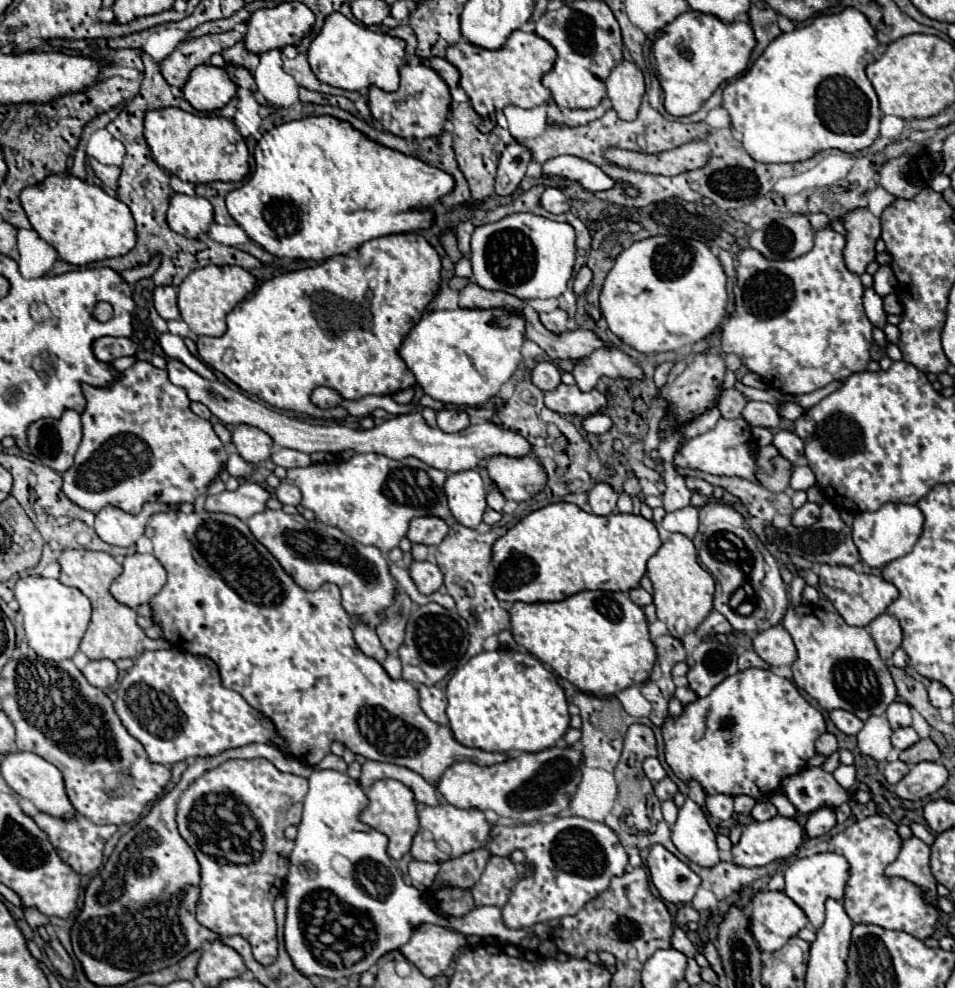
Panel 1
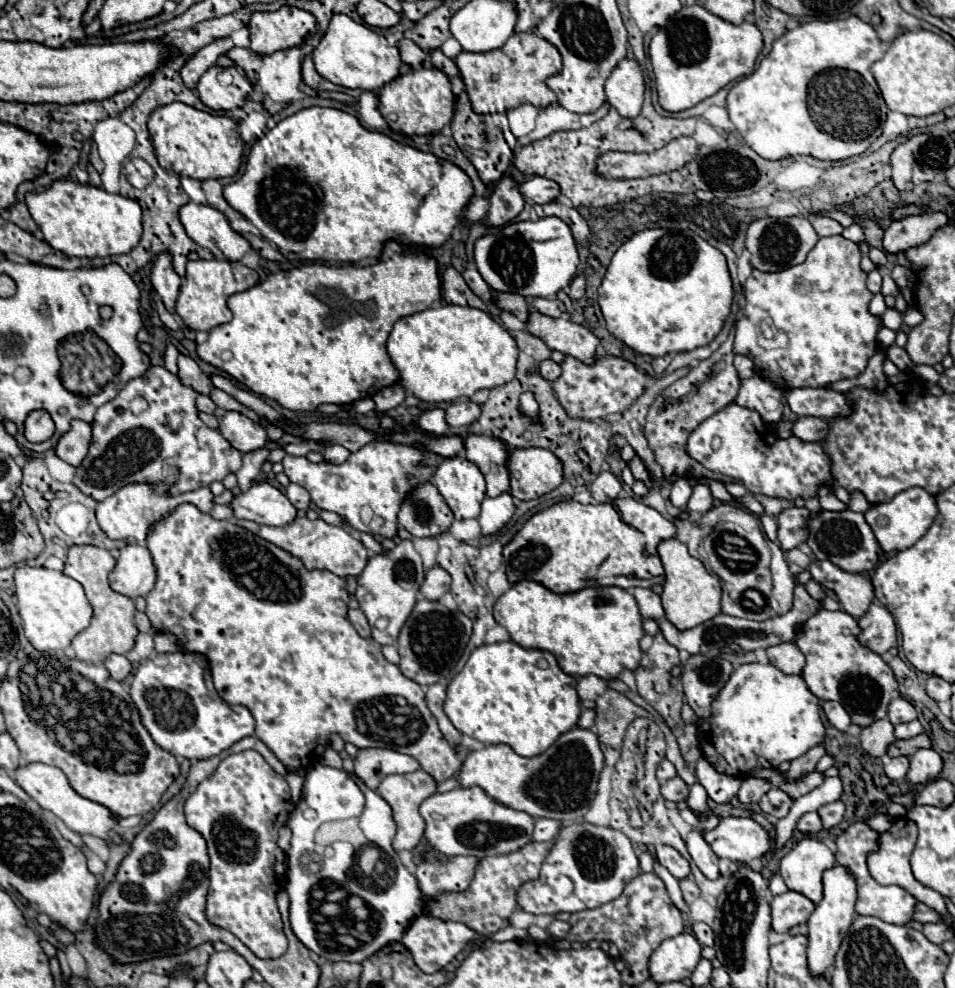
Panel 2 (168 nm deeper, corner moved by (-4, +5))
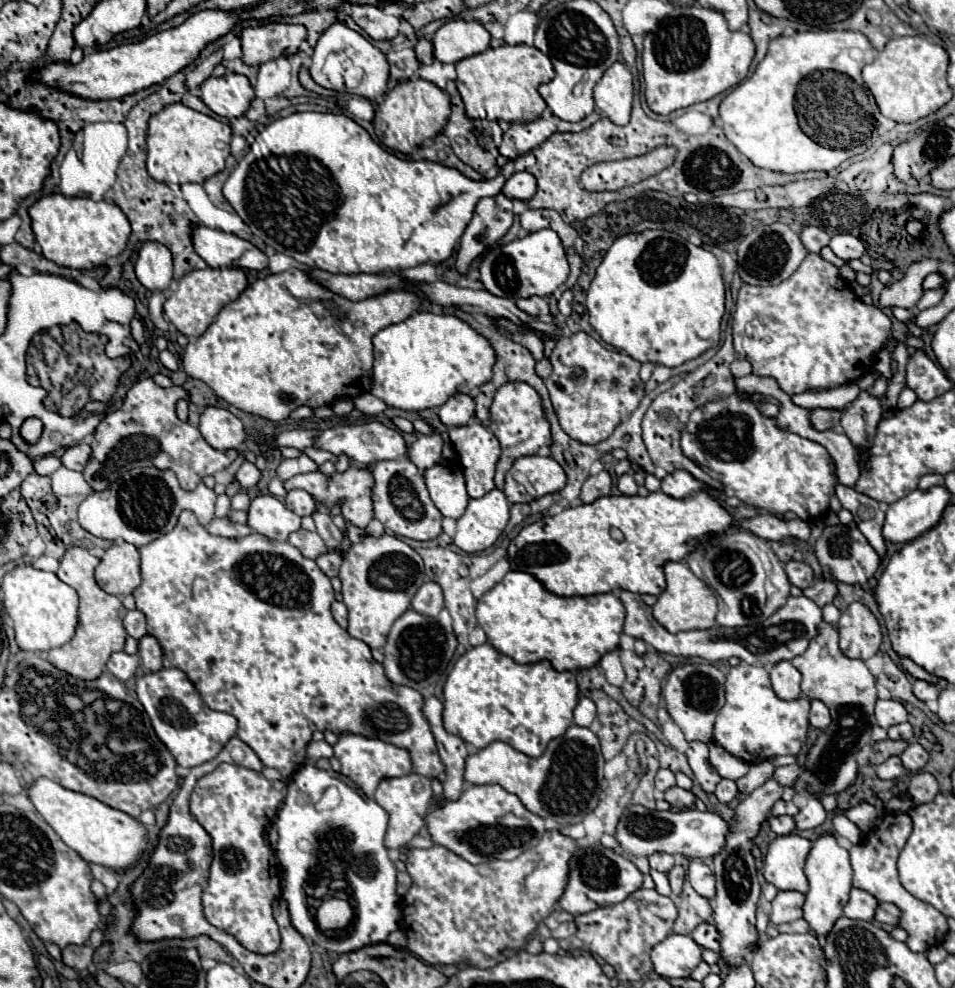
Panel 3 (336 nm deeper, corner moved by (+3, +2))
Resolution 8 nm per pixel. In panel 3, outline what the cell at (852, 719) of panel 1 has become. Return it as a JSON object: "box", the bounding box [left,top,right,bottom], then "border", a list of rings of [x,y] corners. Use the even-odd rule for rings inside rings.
{"box":[811,701,831,729],"border":[[[811,701],[811,725],[817,729],[827,729],[831,725],[831,713],[825,703]]]}

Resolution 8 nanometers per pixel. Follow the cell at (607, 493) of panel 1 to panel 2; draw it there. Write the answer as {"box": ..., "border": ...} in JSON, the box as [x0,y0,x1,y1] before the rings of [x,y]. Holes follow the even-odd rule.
{"box":[590,472,622,502],"border":[[[600,472],[590,484],[590,494],[596,502],[612,502],[622,490],[622,482],[612,472]]]}

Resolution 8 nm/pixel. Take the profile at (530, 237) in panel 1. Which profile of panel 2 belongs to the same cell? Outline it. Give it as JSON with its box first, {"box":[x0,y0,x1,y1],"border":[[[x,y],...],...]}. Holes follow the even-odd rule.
{"box":[474,218,578,298],"border":[[[540,218],[538,222],[506,224],[494,234],[482,236],[474,246],[478,272],[490,288],[498,292],[520,294],[524,298],[556,296],[576,276],[578,250],[568,224],[558,218]]]}

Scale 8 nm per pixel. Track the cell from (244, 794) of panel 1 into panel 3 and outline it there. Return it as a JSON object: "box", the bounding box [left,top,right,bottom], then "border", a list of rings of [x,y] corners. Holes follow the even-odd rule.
{"box":[189,763,287,955],"border":[[[221,763],[197,781],[189,801],[191,815],[213,839],[209,885],[203,891],[205,919],[259,955],[275,953],[281,947],[279,927],[271,913],[273,899],[281,895],[281,877],[265,831],[275,819],[285,795],[287,783],[269,781],[263,773],[235,763]]]}

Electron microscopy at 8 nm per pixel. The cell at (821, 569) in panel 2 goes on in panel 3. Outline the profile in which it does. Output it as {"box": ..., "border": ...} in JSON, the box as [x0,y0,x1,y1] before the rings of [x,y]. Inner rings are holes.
{"box":[785,561,813,589],"border":[[[789,561],[785,565],[785,573],[789,577],[789,581],[793,585],[797,585],[799,589],[807,589],[813,583],[813,569],[807,563],[797,563],[797,561]]]}

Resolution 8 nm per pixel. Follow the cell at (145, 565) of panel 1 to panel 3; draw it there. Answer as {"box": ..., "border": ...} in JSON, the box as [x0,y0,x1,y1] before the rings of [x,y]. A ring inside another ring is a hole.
{"box":[95,543,141,595],"border":[[[115,543],[95,569],[97,585],[111,595],[131,595],[141,585],[139,551],[131,543]]]}

